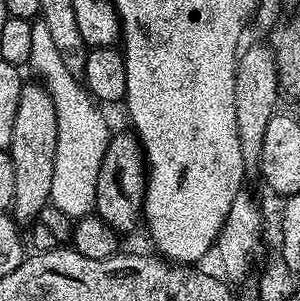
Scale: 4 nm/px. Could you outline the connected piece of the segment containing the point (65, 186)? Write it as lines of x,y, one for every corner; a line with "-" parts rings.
37,19
30,34
30,54
27,67
37,72
39,83
48,89
54,102
54,114
58,120
58,138
54,154
54,182
50,203
71,218
87,216
96,207
96,183
98,166
102,166
102,154
106,154
108,120
100,113
101,105
78,79
77,73
66,70
62,58
50,39
46,22

